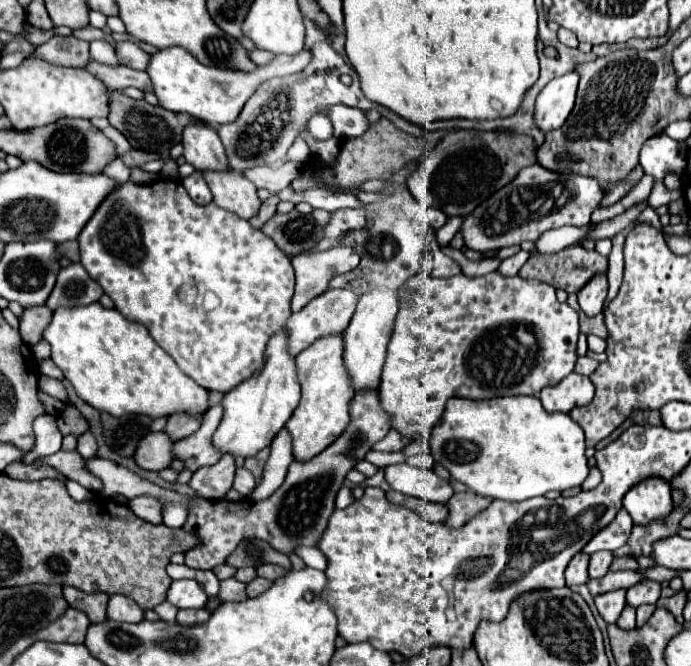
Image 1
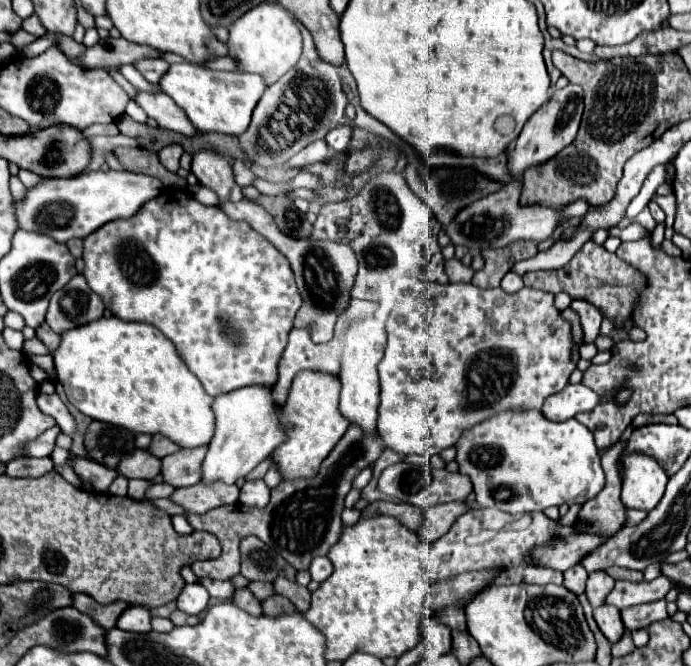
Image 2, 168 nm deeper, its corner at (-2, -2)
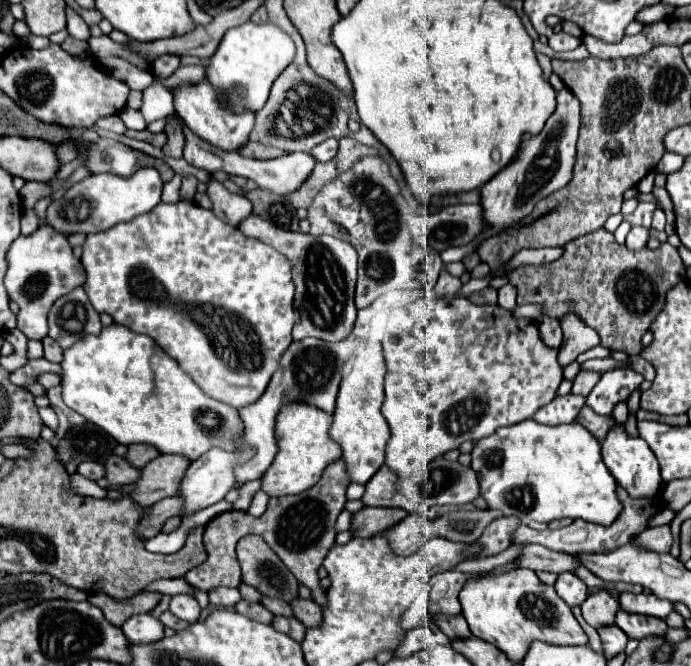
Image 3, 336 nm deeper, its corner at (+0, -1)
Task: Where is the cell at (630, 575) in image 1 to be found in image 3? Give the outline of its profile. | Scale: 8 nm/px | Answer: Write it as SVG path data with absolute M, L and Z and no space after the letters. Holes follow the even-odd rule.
M622 593L622 601L620 607L628 613L638 613L638 615L648 615L648 617L658 617L658 619L666 619L666 615L670 611L674 611L674 605L666 599L658 599L652 593Z

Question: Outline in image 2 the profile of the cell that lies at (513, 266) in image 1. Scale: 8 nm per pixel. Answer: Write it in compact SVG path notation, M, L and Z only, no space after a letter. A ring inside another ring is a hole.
M508 272L504 278L502 278L502 284L500 284L506 292L516 292L520 290L524 284L522 284L522 278L516 274L516 272Z

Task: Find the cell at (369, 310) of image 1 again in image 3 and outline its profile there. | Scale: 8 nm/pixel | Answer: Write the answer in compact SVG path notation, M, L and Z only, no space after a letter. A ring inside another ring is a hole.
M368 345L354 357L354 365L348 375L342 377L334 421L330 427L330 439L342 447L342 459L352 483L366 485L372 475L384 465L384 447L390 439L390 429L380 413L384 401L384 375L386 365L380 345Z

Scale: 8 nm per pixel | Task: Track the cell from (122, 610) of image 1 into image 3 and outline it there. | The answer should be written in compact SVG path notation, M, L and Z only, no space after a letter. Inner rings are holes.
M134 615L130 617L124 625L122 631L126 635L126 639L134 645L148 645L148 643L156 643L164 637L164 625L148 615Z

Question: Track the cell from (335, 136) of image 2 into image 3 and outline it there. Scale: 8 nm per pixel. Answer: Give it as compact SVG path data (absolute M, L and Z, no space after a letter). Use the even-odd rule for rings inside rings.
M330 139L330 141L324 141L322 145L316 145L310 155L316 159L316 161L328 161L336 155L336 149L338 149L338 141Z

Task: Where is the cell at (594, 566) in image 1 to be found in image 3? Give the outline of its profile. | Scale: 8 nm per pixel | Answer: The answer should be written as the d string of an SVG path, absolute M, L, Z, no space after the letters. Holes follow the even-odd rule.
M606 591L594 593L582 603L582 617L594 629L614 625L616 611L618 611L618 601L614 601L614 597L610 597L610 593Z

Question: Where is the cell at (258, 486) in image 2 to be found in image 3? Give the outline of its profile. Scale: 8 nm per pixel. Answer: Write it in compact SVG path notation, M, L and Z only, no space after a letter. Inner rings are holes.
M258 491L256 497L254 497L254 501L252 501L252 505L250 505L250 509L248 509L248 513L254 515L254 517L260 517L266 511L266 507L268 507L268 499L270 497L266 497L266 493Z

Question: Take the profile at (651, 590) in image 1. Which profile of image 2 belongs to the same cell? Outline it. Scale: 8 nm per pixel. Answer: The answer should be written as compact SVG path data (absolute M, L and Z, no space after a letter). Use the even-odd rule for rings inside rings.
M656 600L650 604L640 604L640 606L630 606L628 610L622 610L622 622L628 630L636 628L648 628L656 620L668 618L666 612L666 600Z

